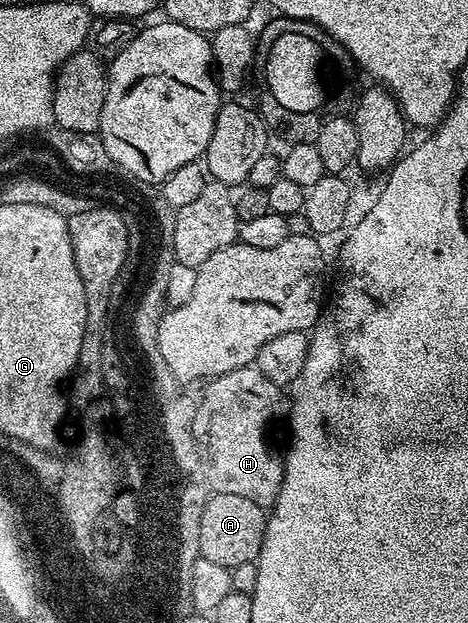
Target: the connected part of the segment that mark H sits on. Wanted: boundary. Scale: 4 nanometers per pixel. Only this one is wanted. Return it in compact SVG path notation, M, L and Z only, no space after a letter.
M254 365L225 372L220 378L207 394L195 422L195 433L204 448L204 457L208 458L204 469L211 476L211 483L219 488L219 494L245 496L253 504L270 508L283 483L284 455L280 447L275 447L271 433L275 421L285 414L284 391Z

